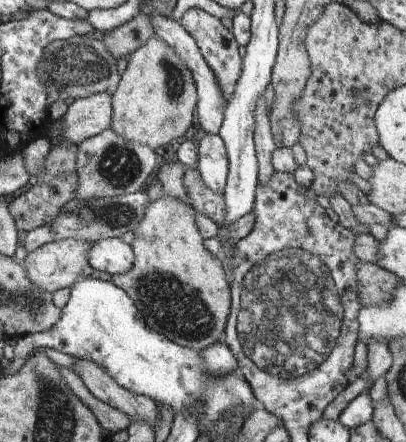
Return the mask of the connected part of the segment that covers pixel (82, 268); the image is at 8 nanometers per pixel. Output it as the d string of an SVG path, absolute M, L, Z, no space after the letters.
M70 238L48 242L36 251L29 252L24 266L27 280L37 288L51 293L64 288L71 288L79 279L91 276L94 271L88 263L88 253L92 245L93 242Z

